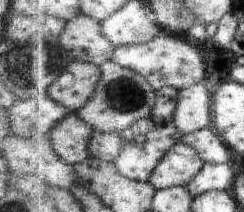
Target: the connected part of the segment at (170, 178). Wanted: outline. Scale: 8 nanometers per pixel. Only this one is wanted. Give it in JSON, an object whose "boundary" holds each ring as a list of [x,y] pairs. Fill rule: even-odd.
{"boundary":[[[182,141],[166,154],[152,174],[150,182],[157,190],[188,187],[200,175],[205,165],[206,162],[200,152],[186,141]]]}

